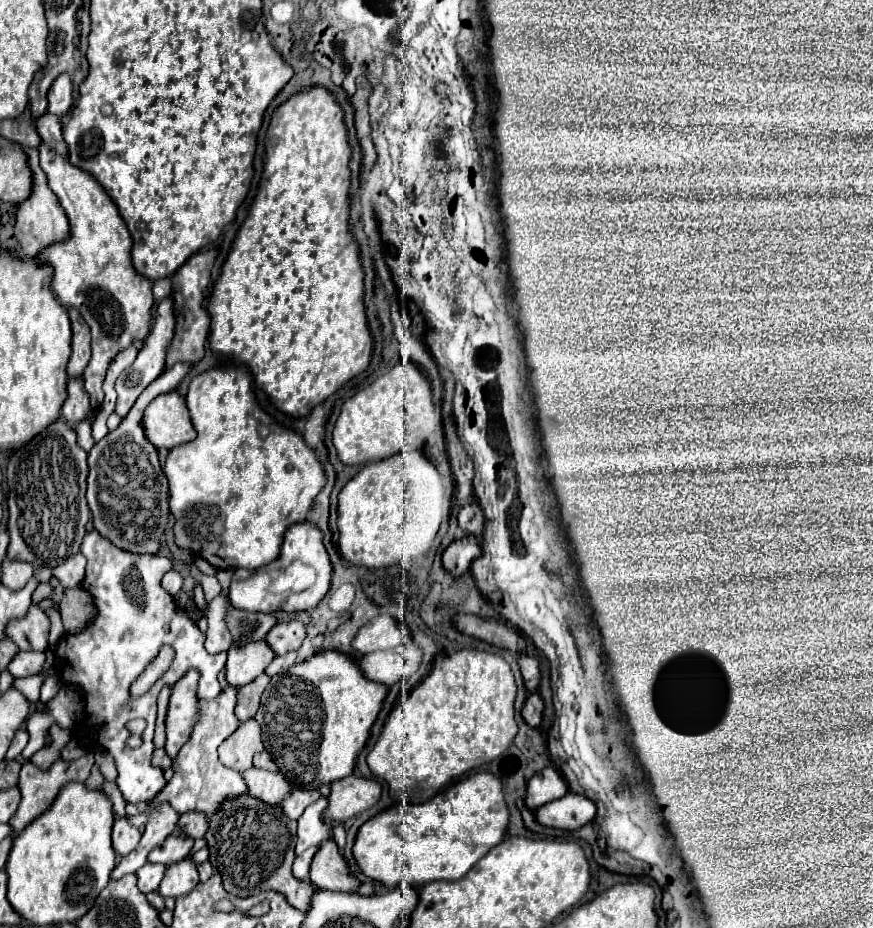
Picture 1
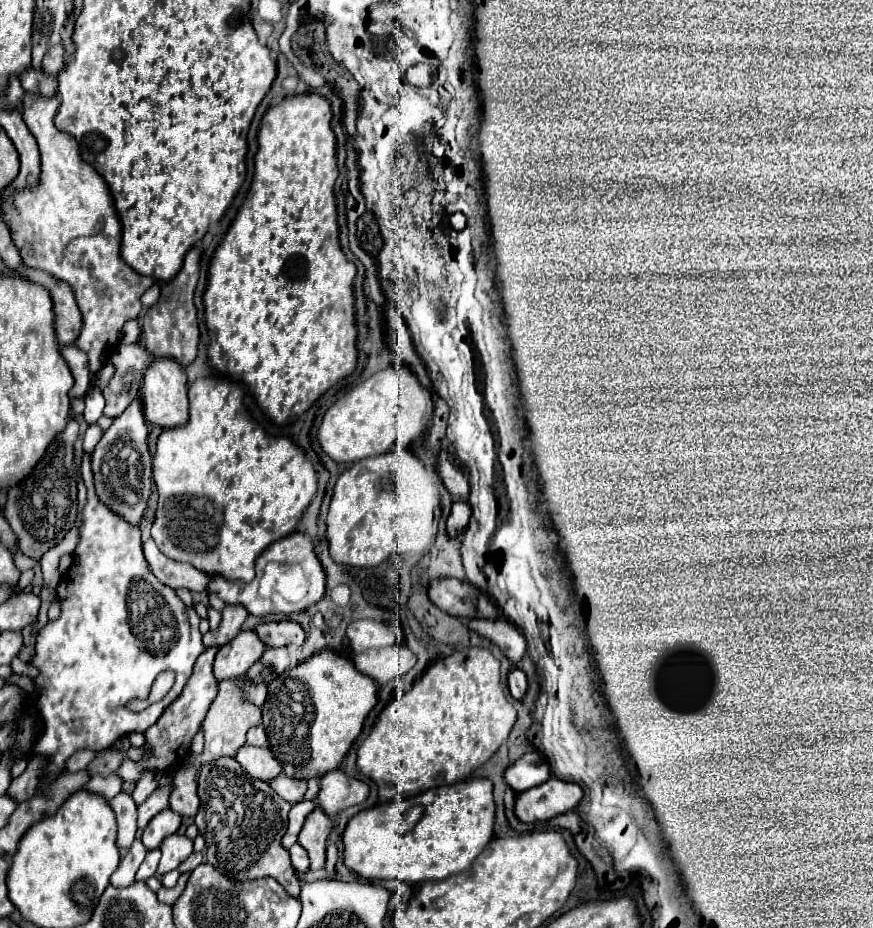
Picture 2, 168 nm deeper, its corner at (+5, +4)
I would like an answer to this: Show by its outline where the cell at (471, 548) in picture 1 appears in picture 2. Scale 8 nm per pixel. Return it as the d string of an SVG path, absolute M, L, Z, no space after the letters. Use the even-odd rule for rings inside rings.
M453 498L451 514L447 518L447 534L449 536L461 534L461 530L465 530L465 526L467 526L469 518L471 518L471 506L465 500L455 500Z

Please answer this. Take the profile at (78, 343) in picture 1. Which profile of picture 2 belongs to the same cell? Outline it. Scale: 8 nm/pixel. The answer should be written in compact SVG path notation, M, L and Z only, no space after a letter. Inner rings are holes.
M19 266L17 274L49 290L53 298L57 342L75 344L75 338L79 336L79 330L81 330L81 318L79 318L79 308L75 306L75 296L71 294L71 288L67 286L67 282L61 282L43 270L27 268L27 266Z

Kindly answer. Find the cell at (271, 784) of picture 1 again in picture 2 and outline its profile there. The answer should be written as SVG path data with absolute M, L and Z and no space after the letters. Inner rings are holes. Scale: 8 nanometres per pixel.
M251 744L241 746L235 760L243 766L243 770L247 770L247 774L253 774L253 778L263 778L265 782L279 776L283 770L281 762L271 754L269 748L259 748Z

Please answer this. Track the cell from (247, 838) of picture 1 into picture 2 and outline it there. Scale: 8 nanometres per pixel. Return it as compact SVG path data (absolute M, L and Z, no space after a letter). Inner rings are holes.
M219 758L201 766L199 776L201 808L195 816L195 824L205 838L205 858L219 872L243 880L255 880L271 876L291 896L299 896L301 882L291 866L289 852L281 846L283 830L287 830L287 814L291 804L283 802L275 790L259 780L251 778L235 758Z

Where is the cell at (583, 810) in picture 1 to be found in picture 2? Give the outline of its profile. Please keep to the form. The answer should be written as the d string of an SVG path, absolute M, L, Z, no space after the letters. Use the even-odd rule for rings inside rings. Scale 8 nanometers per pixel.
M551 776L547 782L517 794L515 798L515 816L521 822L549 820L557 814L563 814L579 804L583 790L573 784Z

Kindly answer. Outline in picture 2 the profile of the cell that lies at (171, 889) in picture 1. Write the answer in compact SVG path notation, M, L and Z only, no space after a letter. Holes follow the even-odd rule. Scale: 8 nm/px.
M171 834L165 838L159 846L161 850L161 862L159 862L159 874L165 874L169 870L175 870L191 852L193 852L193 840L187 838L185 834Z

